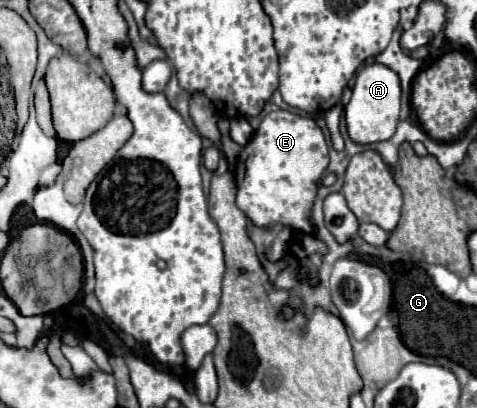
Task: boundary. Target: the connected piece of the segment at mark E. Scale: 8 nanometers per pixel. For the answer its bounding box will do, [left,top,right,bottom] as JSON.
[235,110,327,234]

